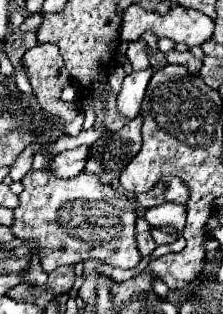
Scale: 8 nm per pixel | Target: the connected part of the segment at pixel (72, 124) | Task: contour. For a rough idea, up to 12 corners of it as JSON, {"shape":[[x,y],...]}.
{"shape":[[58,47],[26,51],[22,65],[44,111],[58,117],[62,135],[82,131],[78,103],[60,93],[72,85]]}

